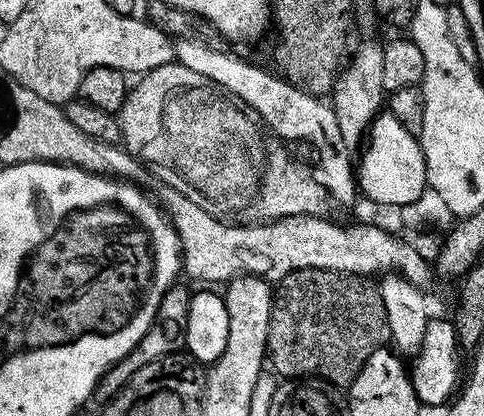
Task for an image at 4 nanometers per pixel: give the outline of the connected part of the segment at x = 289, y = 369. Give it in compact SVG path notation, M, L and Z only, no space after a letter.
M307 268L286 274L286 278L275 285L266 360L277 377L286 380L311 378L337 386L350 385L354 378L358 378L362 366L366 366L366 358L370 358L374 350L385 347L391 338L386 302L382 302L380 285L375 279L351 276L348 272Z

